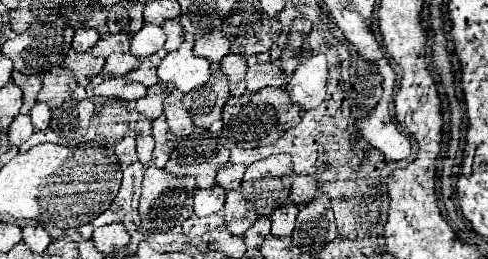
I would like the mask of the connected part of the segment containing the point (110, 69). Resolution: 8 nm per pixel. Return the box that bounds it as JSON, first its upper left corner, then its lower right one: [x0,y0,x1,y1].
[104,53,140,79]

